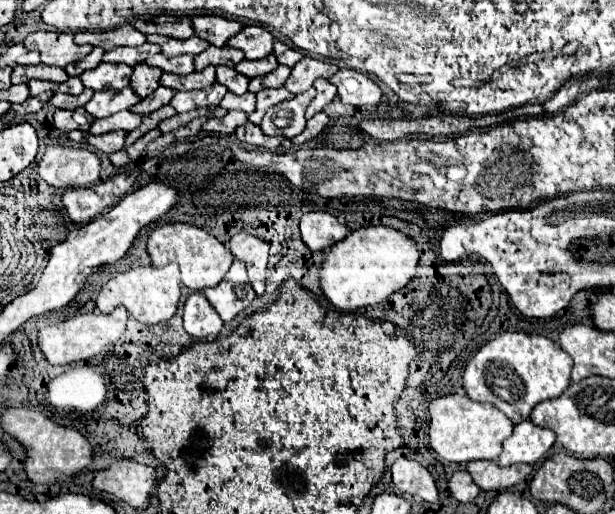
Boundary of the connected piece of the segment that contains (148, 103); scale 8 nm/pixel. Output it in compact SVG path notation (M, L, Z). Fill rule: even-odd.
M158 86L150 96L146 96L144 100L140 100L140 102L138 102L136 106L132 106L130 110L132 110L132 112L138 112L138 114L142 114L142 116L146 116L146 114L150 114L150 112L158 110L160 106L168 104L168 102L174 98L174 94L176 94L176 90Z

